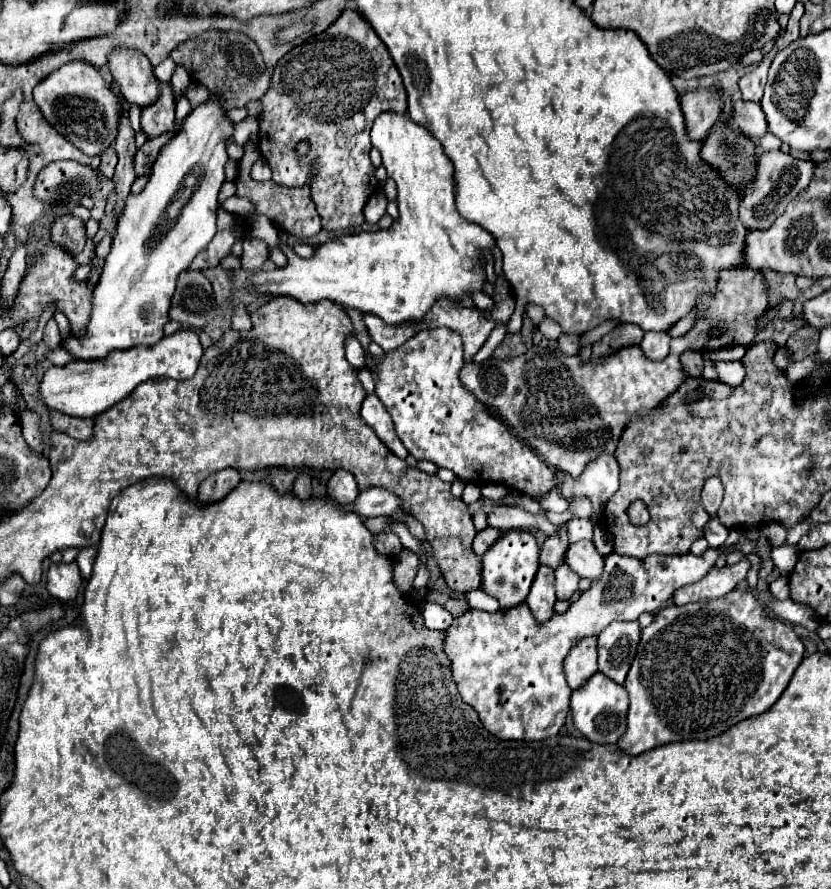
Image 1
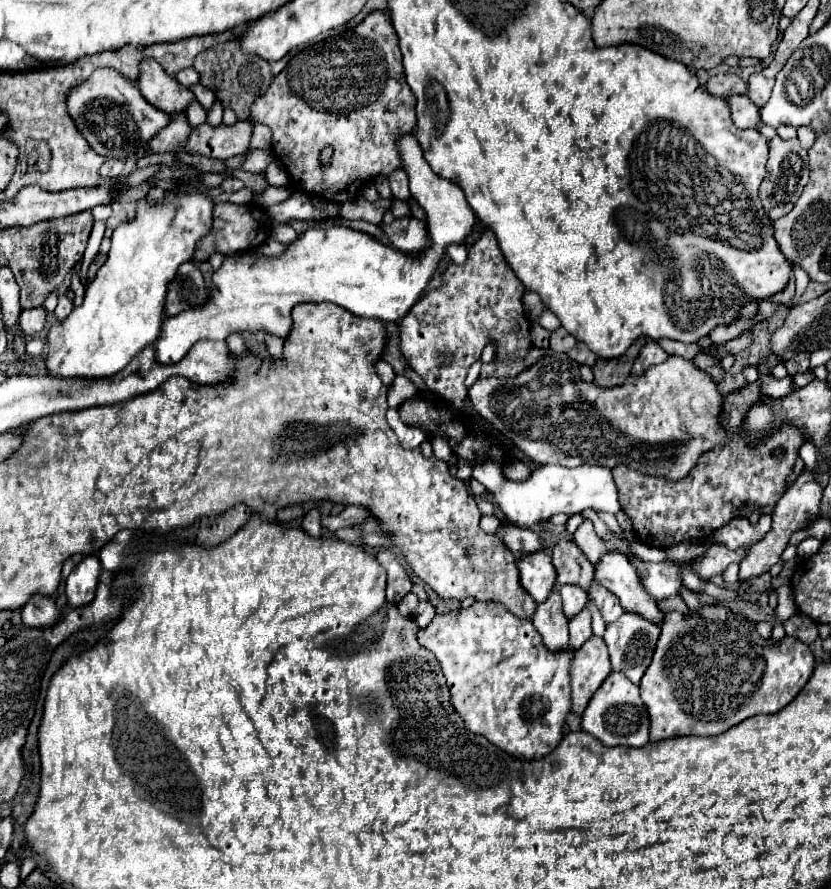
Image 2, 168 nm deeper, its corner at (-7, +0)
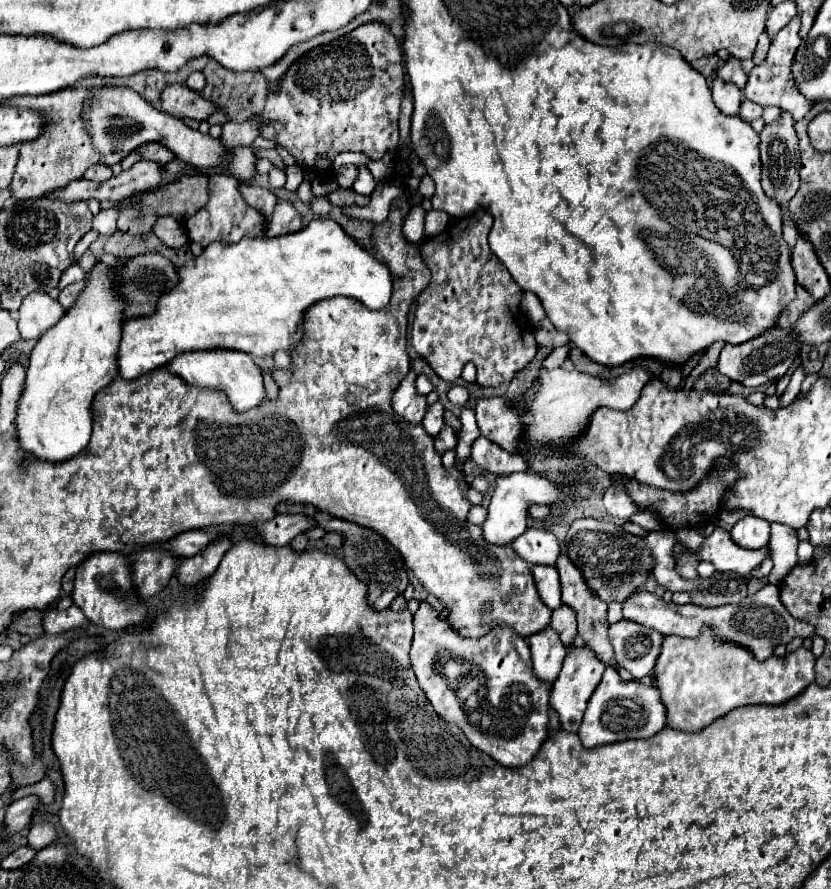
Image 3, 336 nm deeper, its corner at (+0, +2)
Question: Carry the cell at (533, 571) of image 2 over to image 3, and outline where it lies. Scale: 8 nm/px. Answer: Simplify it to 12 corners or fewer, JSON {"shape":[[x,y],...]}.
{"shape":[[535,565],[533,577],[543,603],[559,609],[557,569]]}

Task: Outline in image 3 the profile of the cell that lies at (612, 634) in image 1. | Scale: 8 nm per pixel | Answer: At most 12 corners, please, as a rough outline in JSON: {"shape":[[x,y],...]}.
{"shape":[[623,619],[609,627],[617,663],[641,679],[663,633]]}

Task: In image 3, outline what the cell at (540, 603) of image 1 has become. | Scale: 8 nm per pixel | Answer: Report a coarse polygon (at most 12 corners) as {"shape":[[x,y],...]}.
{"shape":[[547,627],[527,641],[533,673],[553,685],[567,655]]}

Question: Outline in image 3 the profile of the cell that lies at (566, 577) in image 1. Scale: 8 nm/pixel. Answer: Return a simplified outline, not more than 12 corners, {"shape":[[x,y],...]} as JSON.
{"shape":[[561,605],[553,611],[551,627],[569,649],[577,635],[575,613]]}

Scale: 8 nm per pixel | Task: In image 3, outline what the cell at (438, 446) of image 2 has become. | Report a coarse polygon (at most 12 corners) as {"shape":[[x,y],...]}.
{"shape":[[443,403],[429,407],[423,427],[435,435],[445,425]]}

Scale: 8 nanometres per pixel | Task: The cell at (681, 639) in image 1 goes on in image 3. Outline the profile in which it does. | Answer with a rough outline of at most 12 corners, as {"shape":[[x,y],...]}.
{"shape":[[665,637],[655,679],[667,727],[699,731],[735,707],[779,705],[815,681],[799,647],[757,661]]}

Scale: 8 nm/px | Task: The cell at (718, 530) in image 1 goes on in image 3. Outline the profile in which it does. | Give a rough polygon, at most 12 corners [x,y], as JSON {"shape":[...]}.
{"shape":[[747,515],[731,537],[745,549],[767,547],[771,525]]}

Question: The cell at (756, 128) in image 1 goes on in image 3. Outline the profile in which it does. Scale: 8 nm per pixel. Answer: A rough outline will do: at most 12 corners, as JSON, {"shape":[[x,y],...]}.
{"shape":[[713,79],[713,101],[725,115],[739,113],[743,93],[735,83]]}

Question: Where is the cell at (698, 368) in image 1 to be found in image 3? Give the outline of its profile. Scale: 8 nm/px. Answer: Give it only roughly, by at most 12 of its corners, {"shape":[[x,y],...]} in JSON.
{"shape":[[709,369],[695,383],[697,391],[729,391],[731,379]]}

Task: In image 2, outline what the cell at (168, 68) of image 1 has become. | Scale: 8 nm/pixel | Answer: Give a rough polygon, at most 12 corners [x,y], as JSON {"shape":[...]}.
{"shape":[[192,67],[178,71],[174,77],[180,85],[198,83],[198,73]]}

